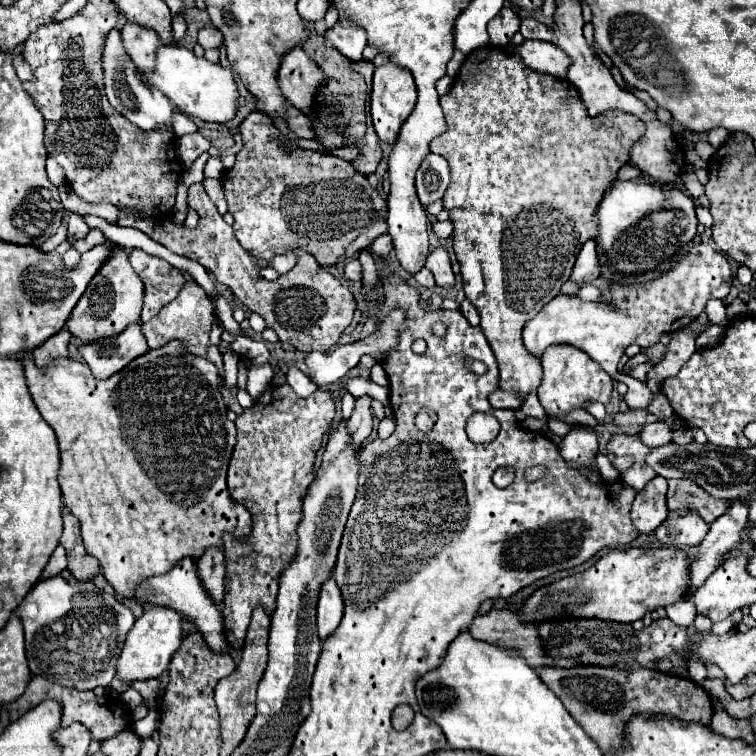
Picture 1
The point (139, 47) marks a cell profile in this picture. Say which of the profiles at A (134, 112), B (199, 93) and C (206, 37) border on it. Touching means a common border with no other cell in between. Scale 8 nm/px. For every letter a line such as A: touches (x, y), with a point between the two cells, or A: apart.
A: touches (128, 53)
B: touches (155, 61)
C: apart

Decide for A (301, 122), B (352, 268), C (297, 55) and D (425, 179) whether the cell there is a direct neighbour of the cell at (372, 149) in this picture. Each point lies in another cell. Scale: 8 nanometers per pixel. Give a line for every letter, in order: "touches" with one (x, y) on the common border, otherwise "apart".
A: touches (313, 128)
B: apart
C: touches (321, 86)
D: apart

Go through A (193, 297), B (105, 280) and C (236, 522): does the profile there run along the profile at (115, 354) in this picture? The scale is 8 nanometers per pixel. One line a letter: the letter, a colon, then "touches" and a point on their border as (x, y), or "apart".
A: touches (144, 336)
B: touches (108, 337)
C: touches (114, 373)

